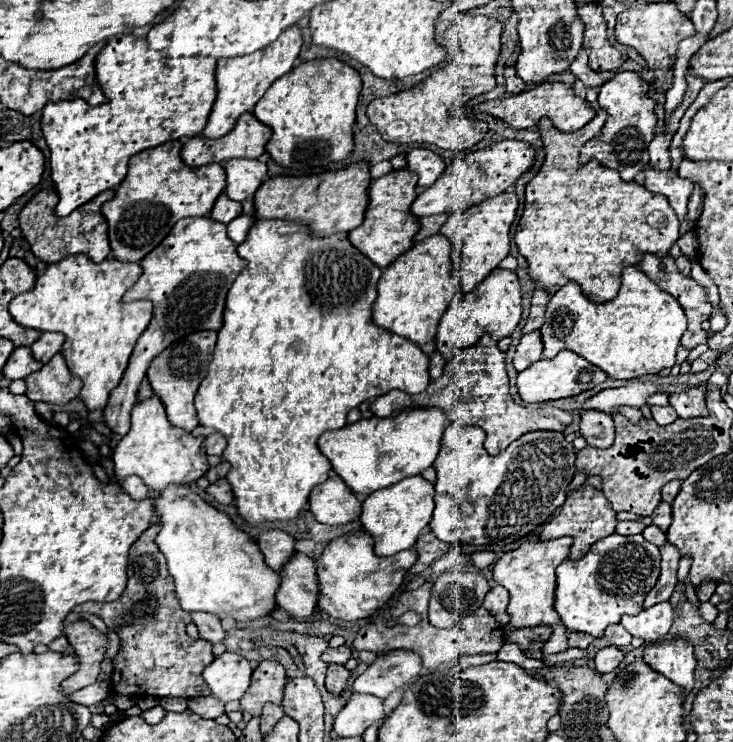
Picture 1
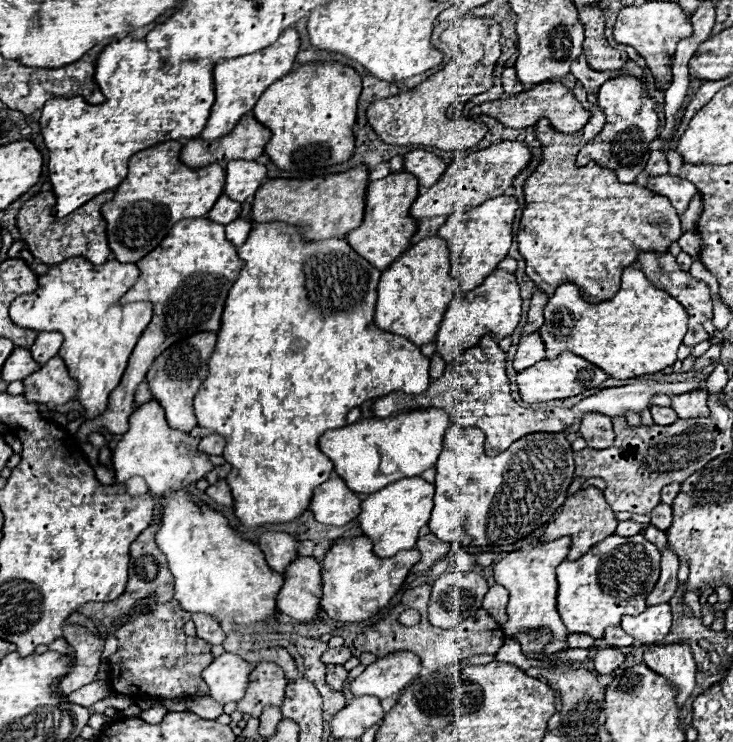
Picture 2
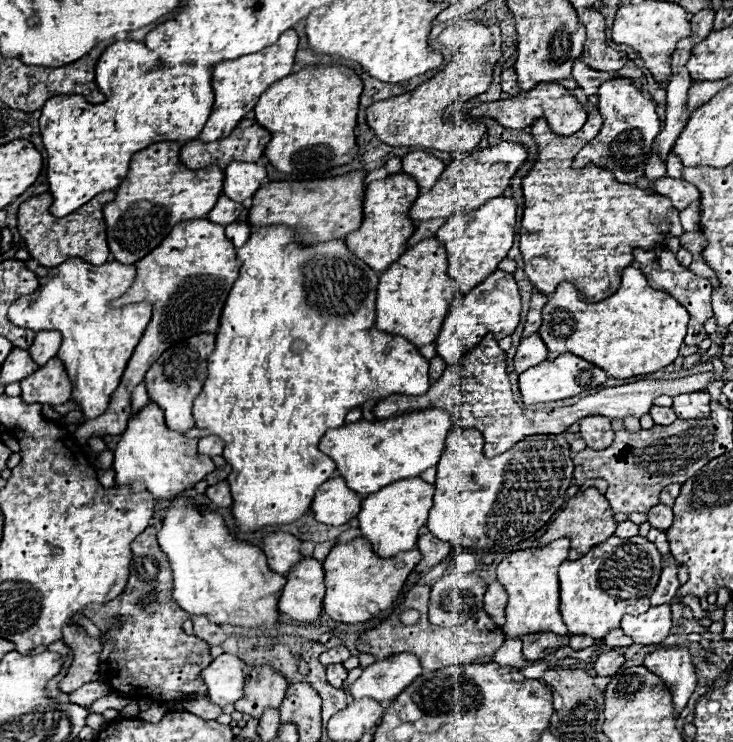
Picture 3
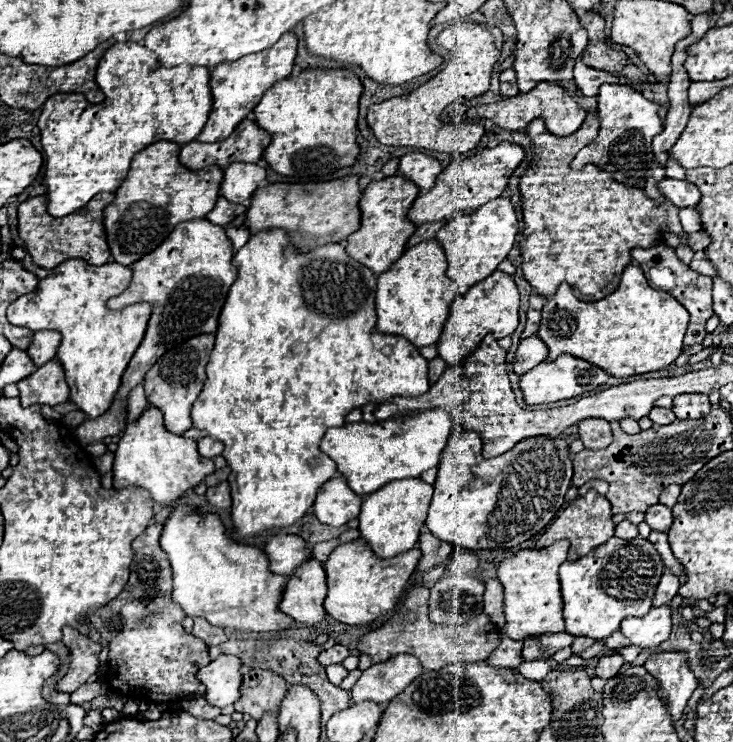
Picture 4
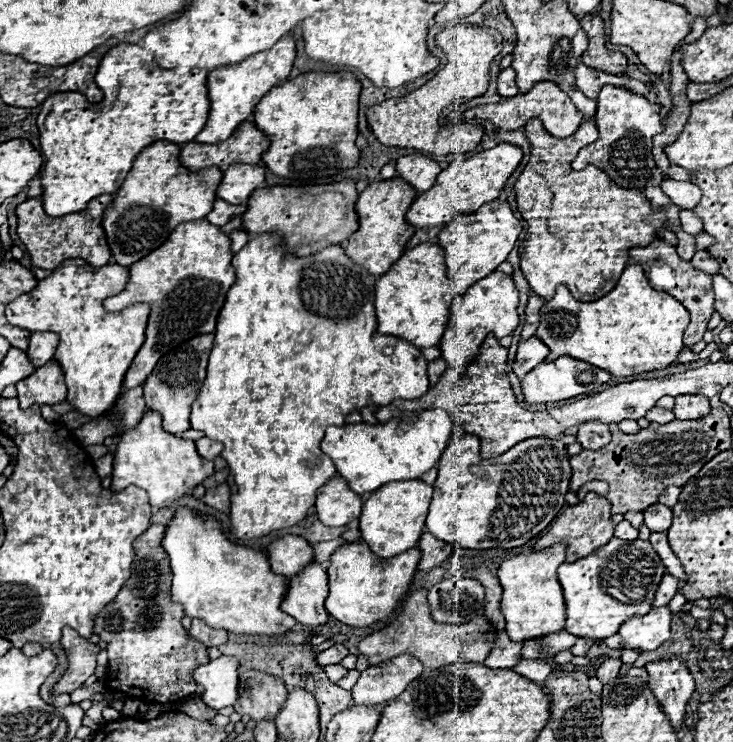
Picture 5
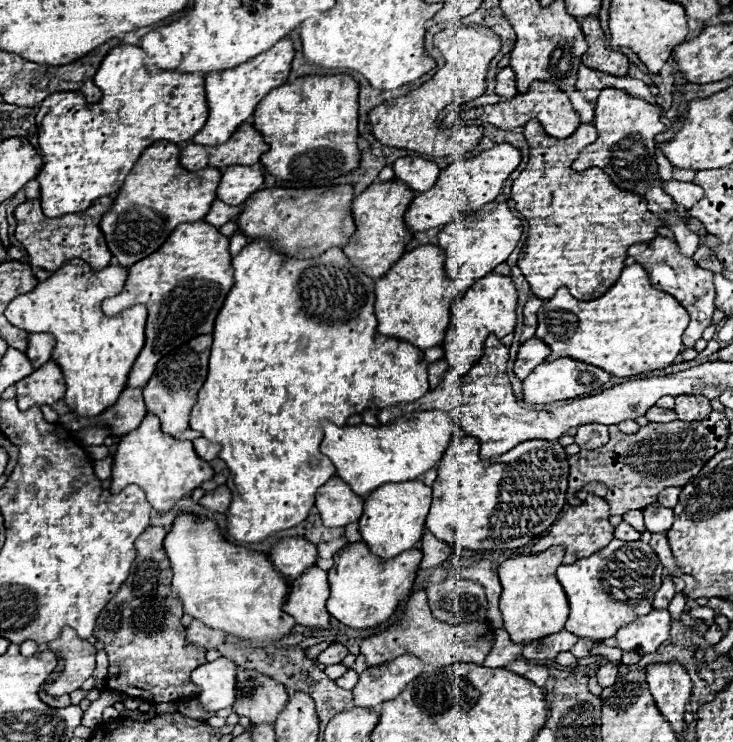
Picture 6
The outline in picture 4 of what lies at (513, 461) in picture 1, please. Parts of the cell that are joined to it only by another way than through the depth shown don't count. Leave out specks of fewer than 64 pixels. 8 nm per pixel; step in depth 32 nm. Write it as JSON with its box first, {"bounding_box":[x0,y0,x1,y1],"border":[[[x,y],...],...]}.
{"bounding_box":[426,429,572,549],"border":[[[454,429],[438,464],[438,478],[434,482],[434,498],[426,526],[436,538],[464,549],[512,548],[530,540],[554,518],[564,504],[570,480],[572,462],[564,438],[528,438],[518,442],[518,446],[506,454],[486,460],[482,458],[482,438],[476,432]]]}

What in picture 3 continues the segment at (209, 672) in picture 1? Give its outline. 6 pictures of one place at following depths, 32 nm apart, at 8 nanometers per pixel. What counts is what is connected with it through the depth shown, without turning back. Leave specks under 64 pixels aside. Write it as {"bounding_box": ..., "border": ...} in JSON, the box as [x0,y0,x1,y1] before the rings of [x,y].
{"bounding_box":[200,654,246,706],"border":[[[234,654],[218,656],[208,668],[200,672],[202,680],[208,686],[208,698],[218,706],[240,700],[244,696],[246,668],[246,662],[234,658]]]}

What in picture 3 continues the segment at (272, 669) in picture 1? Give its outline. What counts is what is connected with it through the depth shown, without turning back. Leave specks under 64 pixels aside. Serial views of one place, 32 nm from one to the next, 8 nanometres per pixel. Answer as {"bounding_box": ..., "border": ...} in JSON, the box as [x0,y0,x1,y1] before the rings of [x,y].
{"bounding_box":[236,666,288,718],"border":[[[256,666],[246,676],[244,696],[236,702],[236,710],[260,718],[264,708],[278,708],[284,700],[288,682],[272,666]]]}

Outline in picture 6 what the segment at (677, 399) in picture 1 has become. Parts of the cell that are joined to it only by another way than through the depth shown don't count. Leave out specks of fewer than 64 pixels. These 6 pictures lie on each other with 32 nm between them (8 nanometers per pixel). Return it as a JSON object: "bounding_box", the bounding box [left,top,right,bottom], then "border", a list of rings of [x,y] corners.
{"bounding_box":[674,396,712,422],"border":[[[676,396],[674,412],[678,414],[678,420],[692,422],[706,418],[706,414],[710,414],[712,408],[706,396]]]}

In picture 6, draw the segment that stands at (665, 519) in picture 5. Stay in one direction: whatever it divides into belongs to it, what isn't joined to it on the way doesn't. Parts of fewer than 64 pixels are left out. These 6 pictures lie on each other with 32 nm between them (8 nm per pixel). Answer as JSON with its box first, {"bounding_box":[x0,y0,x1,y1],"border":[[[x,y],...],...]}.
{"bounding_box":[644,502,674,534],"border":[[[658,502],[650,504],[644,512],[644,524],[646,528],[652,532],[652,534],[658,534],[658,532],[668,532],[670,526],[672,526],[672,520],[674,520],[674,512],[670,508],[664,508],[660,506]]]}

